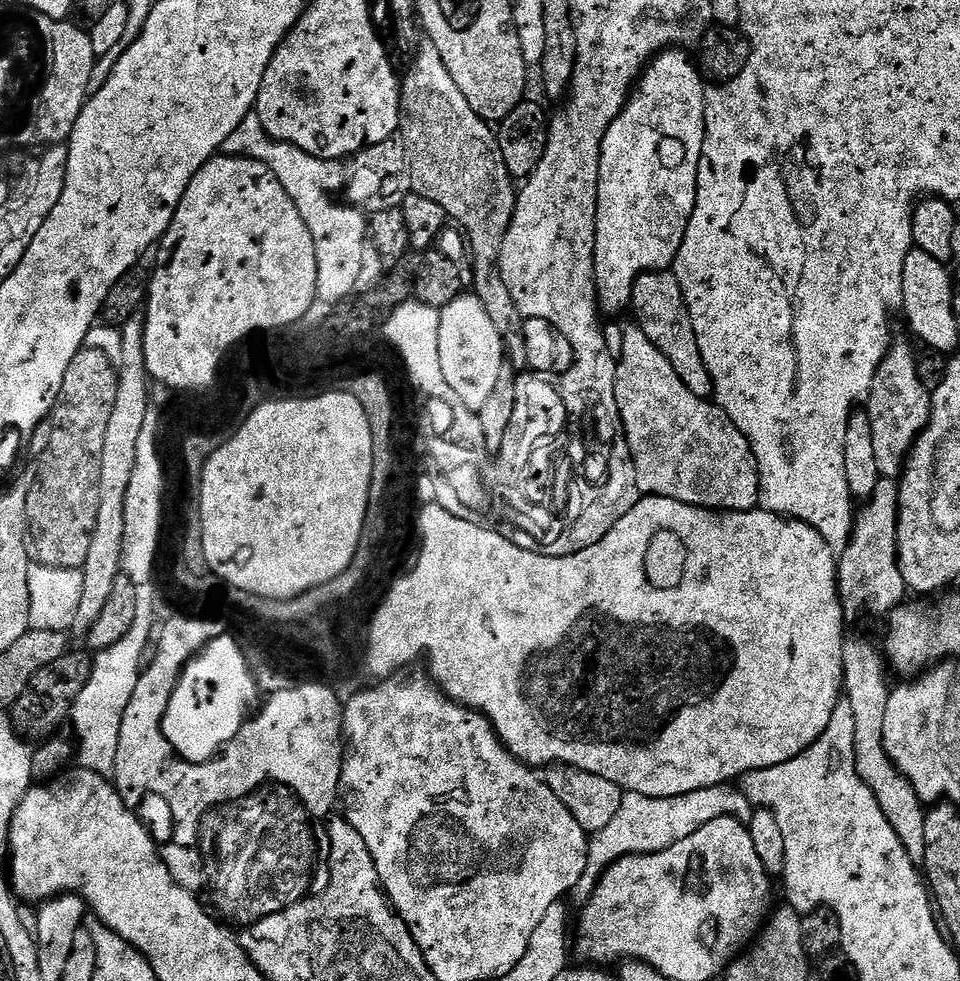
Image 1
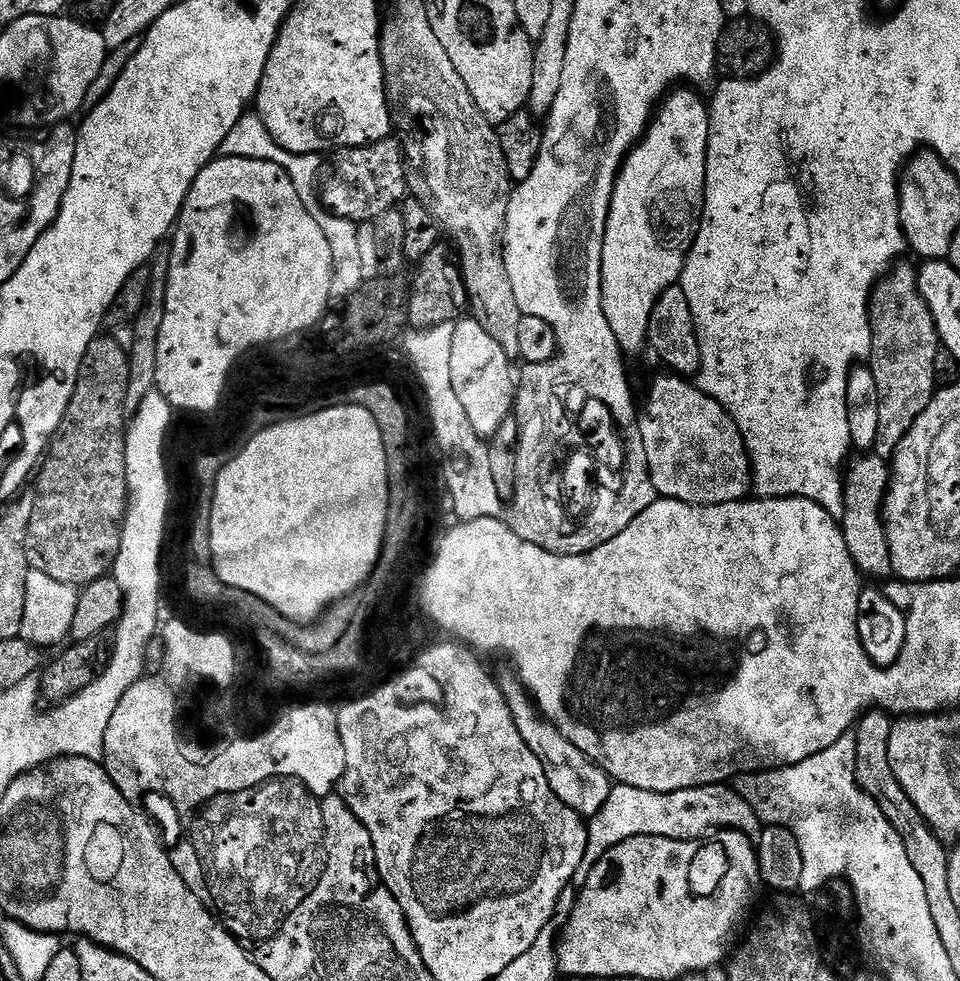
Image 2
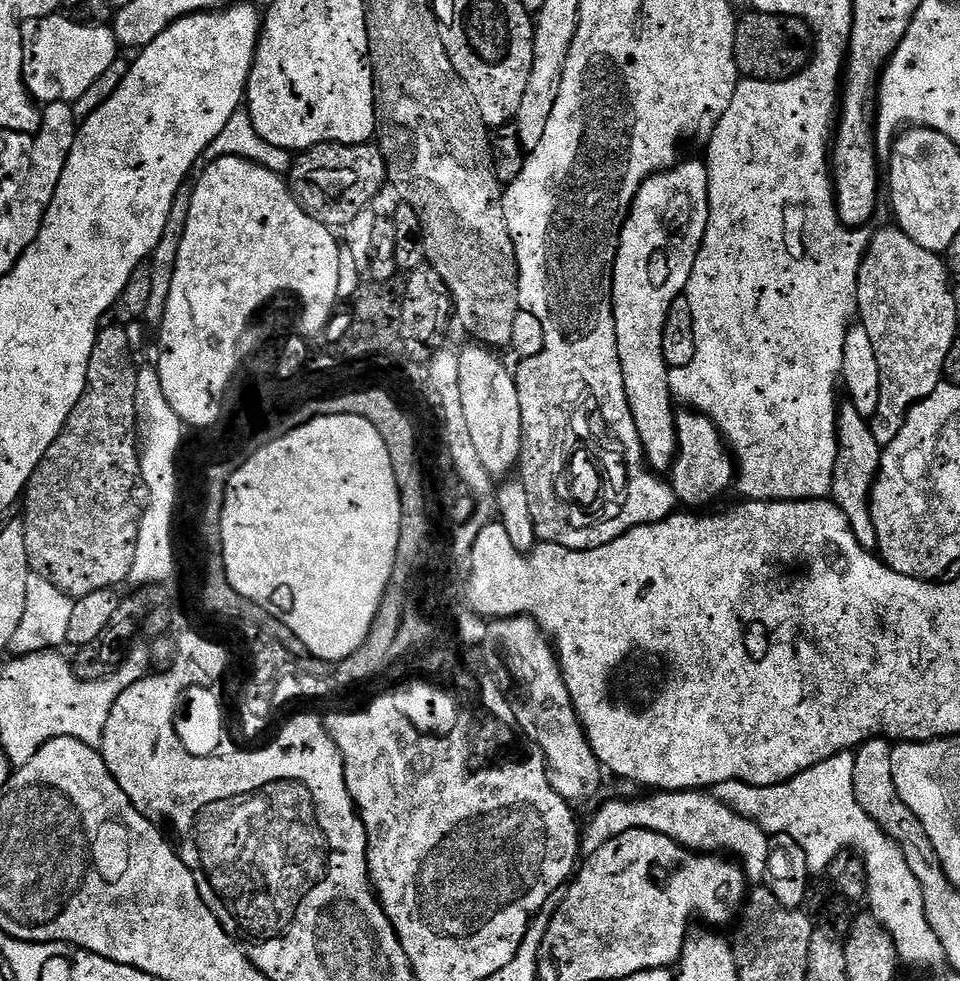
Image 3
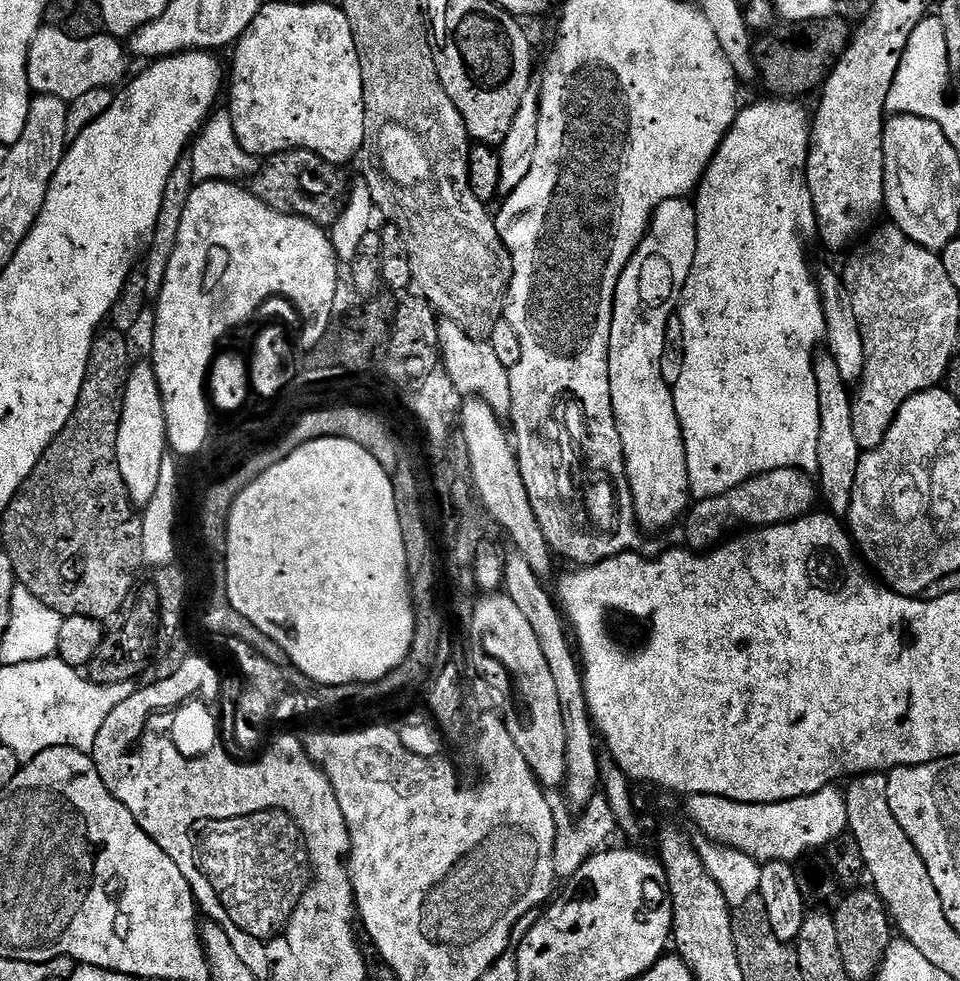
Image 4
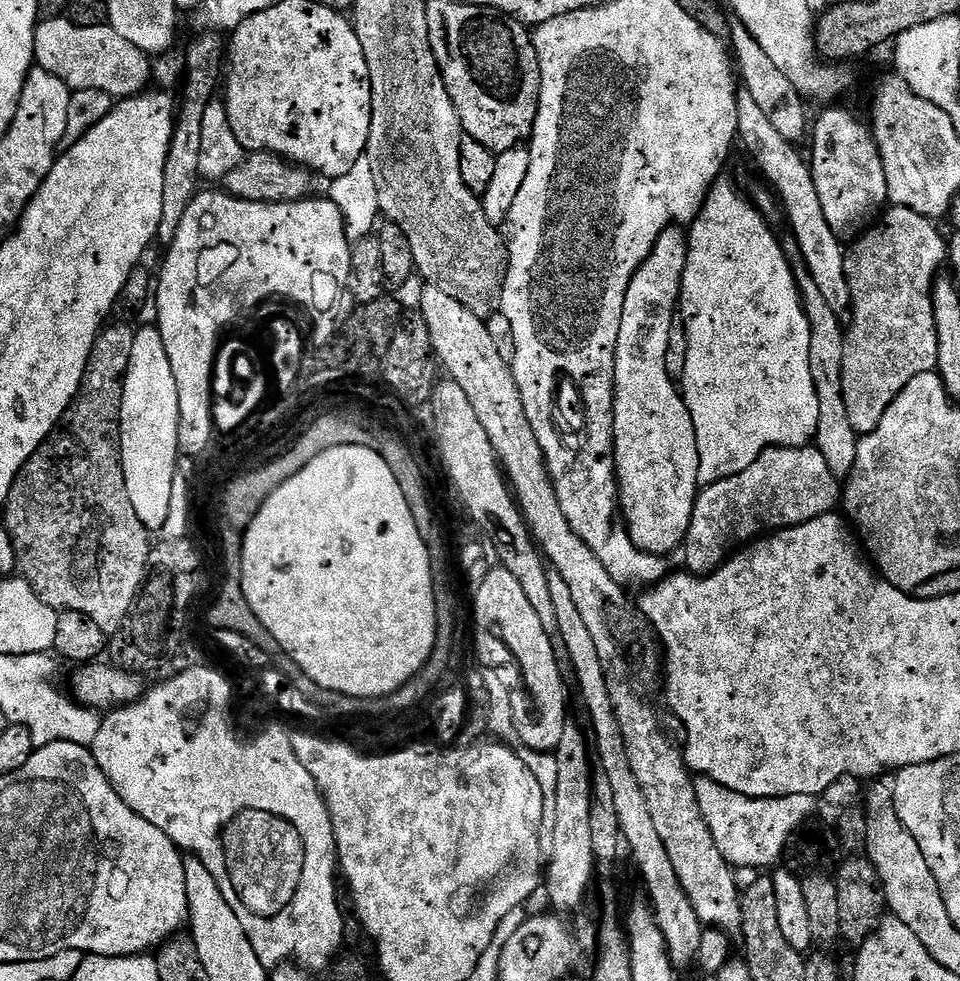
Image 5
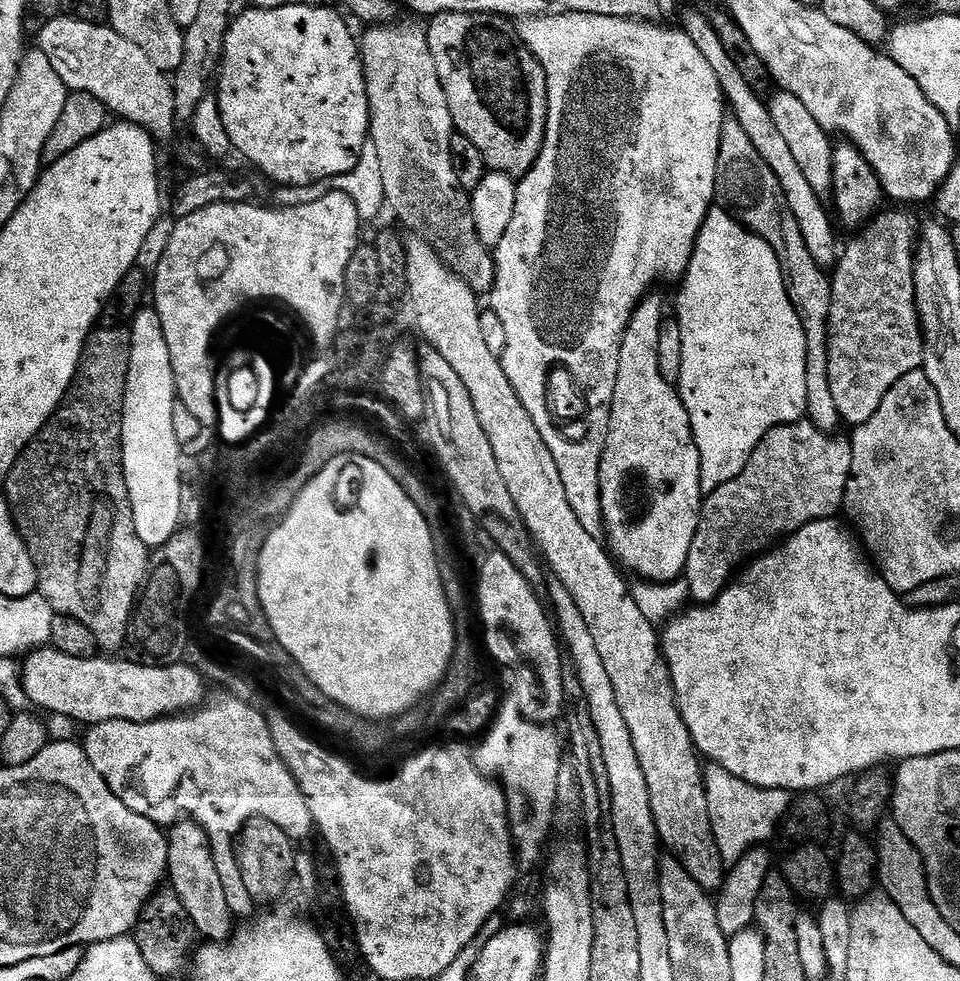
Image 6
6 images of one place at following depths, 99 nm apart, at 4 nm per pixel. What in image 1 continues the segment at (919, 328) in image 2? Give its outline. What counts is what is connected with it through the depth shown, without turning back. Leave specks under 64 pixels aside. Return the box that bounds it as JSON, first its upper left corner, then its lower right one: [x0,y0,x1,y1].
[866,344,932,478]

